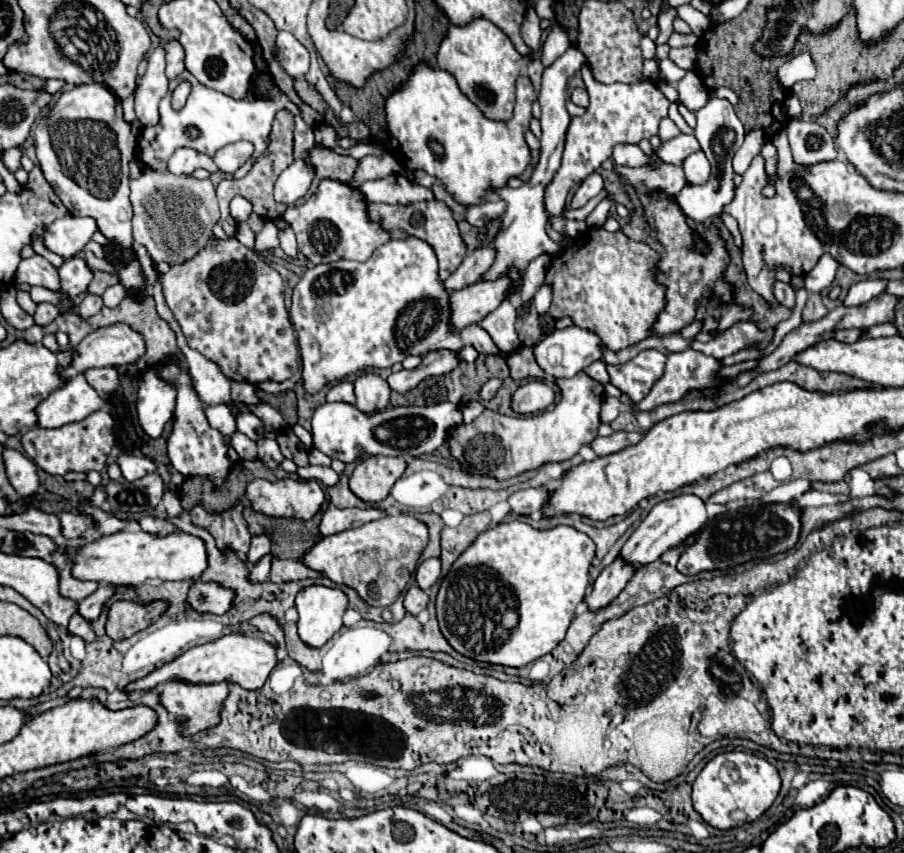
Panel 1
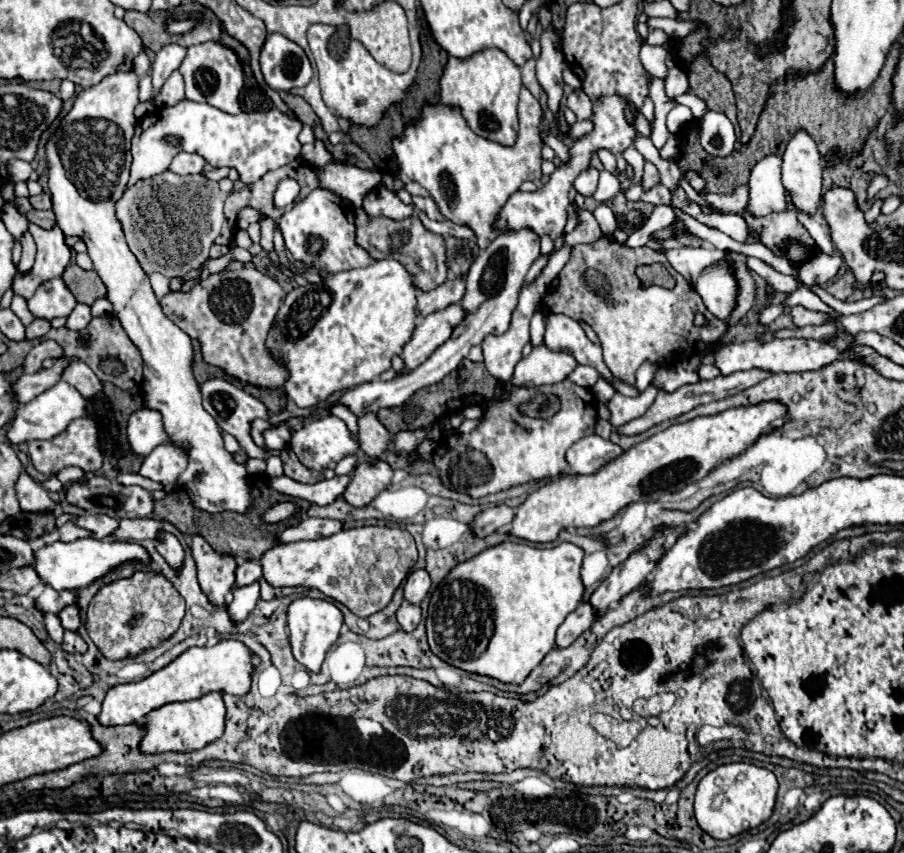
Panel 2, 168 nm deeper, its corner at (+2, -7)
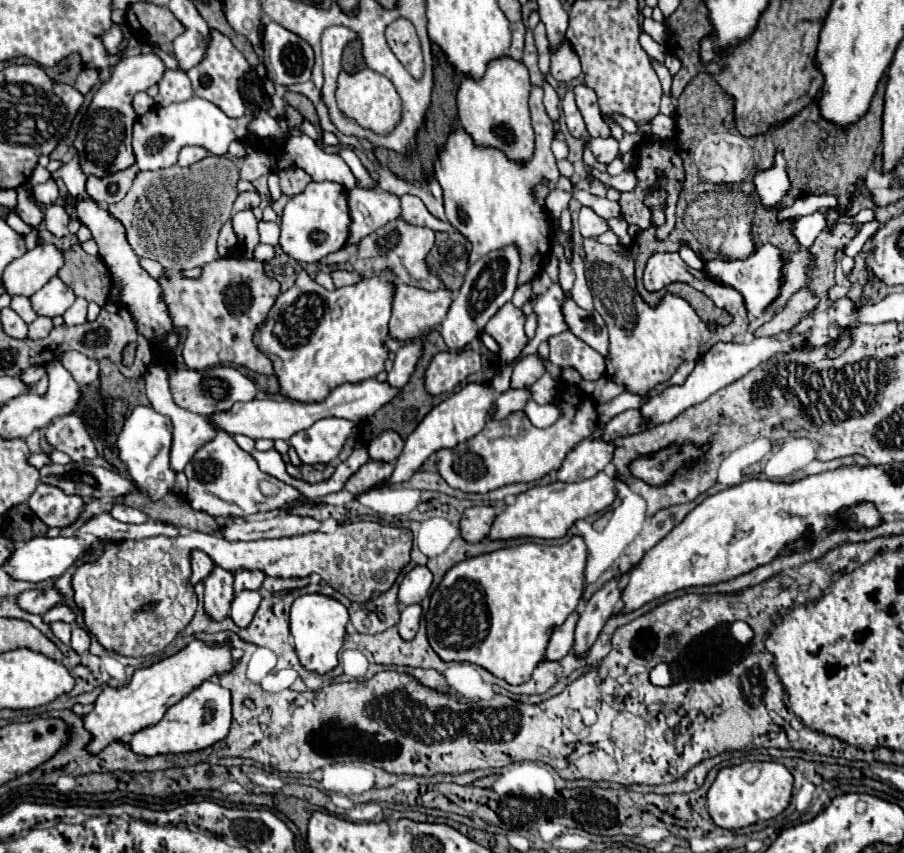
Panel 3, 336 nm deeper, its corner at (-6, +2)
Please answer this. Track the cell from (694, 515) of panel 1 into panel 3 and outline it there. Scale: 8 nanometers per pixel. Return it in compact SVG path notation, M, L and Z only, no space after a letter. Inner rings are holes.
M616 577L616 579L610 579L608 583L604 583L604 587L598 589L590 597L590 601L576 625L574 651L578 655L582 655L582 657L586 655L586 651L592 647L598 633L602 631L606 619L616 611L616 603L620 601L620 591L622 591L620 577Z

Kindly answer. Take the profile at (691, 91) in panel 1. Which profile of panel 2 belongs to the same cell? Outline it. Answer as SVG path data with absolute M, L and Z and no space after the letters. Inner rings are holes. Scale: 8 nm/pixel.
M678 66L668 68L668 74L666 74L666 78L664 78L664 84L666 84L666 94L668 94L670 98L688 92L686 72L684 72L682 68L678 68Z

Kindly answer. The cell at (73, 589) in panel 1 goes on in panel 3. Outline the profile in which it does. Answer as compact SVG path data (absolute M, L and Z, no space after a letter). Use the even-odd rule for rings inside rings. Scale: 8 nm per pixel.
M50 587L50 589L34 589L34 591L24 591L18 597L18 605L24 611L30 613L38 613L44 615L48 609L52 609L54 605L58 605L62 601L62 595L58 589Z

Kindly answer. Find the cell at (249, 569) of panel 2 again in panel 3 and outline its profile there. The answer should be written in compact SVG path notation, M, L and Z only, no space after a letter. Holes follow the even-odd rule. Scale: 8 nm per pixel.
M236 571L236 581L234 581L234 589L236 593L244 591L244 589L258 589L264 581L264 573L262 571Z

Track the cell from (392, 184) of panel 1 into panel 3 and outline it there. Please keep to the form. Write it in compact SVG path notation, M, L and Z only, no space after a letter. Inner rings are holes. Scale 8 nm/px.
M356 187L348 191L348 207L352 217L350 243L358 243L362 237L400 217L400 197L380 189Z

